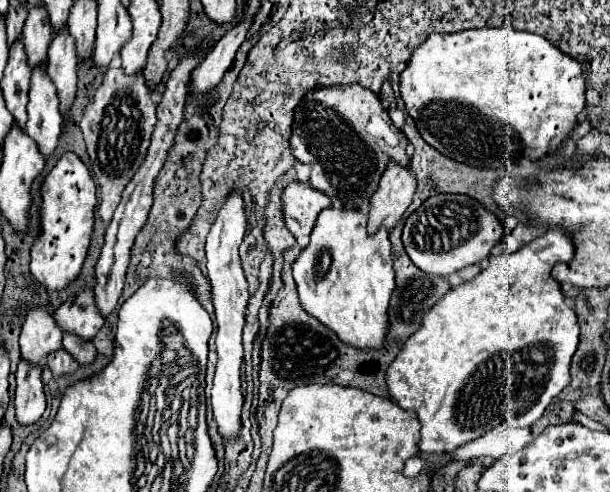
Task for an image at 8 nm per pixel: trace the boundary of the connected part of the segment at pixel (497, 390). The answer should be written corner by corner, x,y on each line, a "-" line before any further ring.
551,230
545,232
541,236
537,236
533,242
529,242
527,246
519,248
513,254
503,254
503,256
491,256
489,264
469,282
465,282
463,286
457,286
453,290
449,290
443,298
437,300
437,304
425,314
423,324
419,326
419,330
415,334
411,334
407,338
407,342
403,344
403,348
399,350
399,354
395,356
395,360
391,362
391,366
387,368
385,374
385,382
387,382
387,390
391,394
391,398
405,410
413,410
419,416
421,422
421,440
419,440
419,454
443,454
443,452
453,452
455,448
483,436
485,432
489,432
491,428
499,426
505,420
511,420
515,416
525,416
525,426
531,426
535,420
541,418
543,410
551,404
551,400
569,384
569,364
571,358
575,354
575,348
579,344
579,324
577,324
577,316
575,312
565,304
565,298
561,294
559,282
551,278
551,268
559,262
559,260
571,260
575,254
571,238
563,232
563,230

